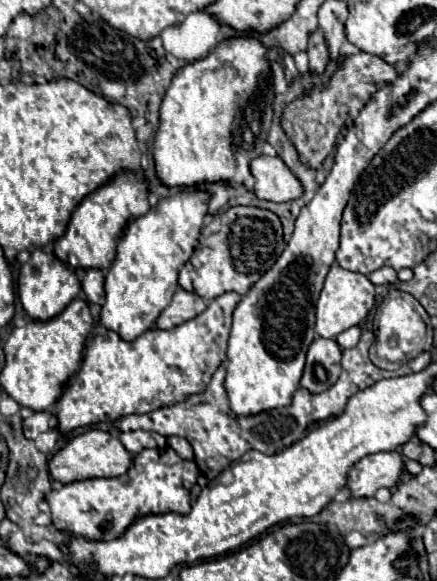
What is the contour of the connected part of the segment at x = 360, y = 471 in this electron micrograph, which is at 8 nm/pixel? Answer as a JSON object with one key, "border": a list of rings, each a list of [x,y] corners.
{"border":[[[398,450],[378,452],[362,458],[348,476],[348,490],[354,498],[374,496],[380,488],[392,488],[404,470],[404,458]]]}

